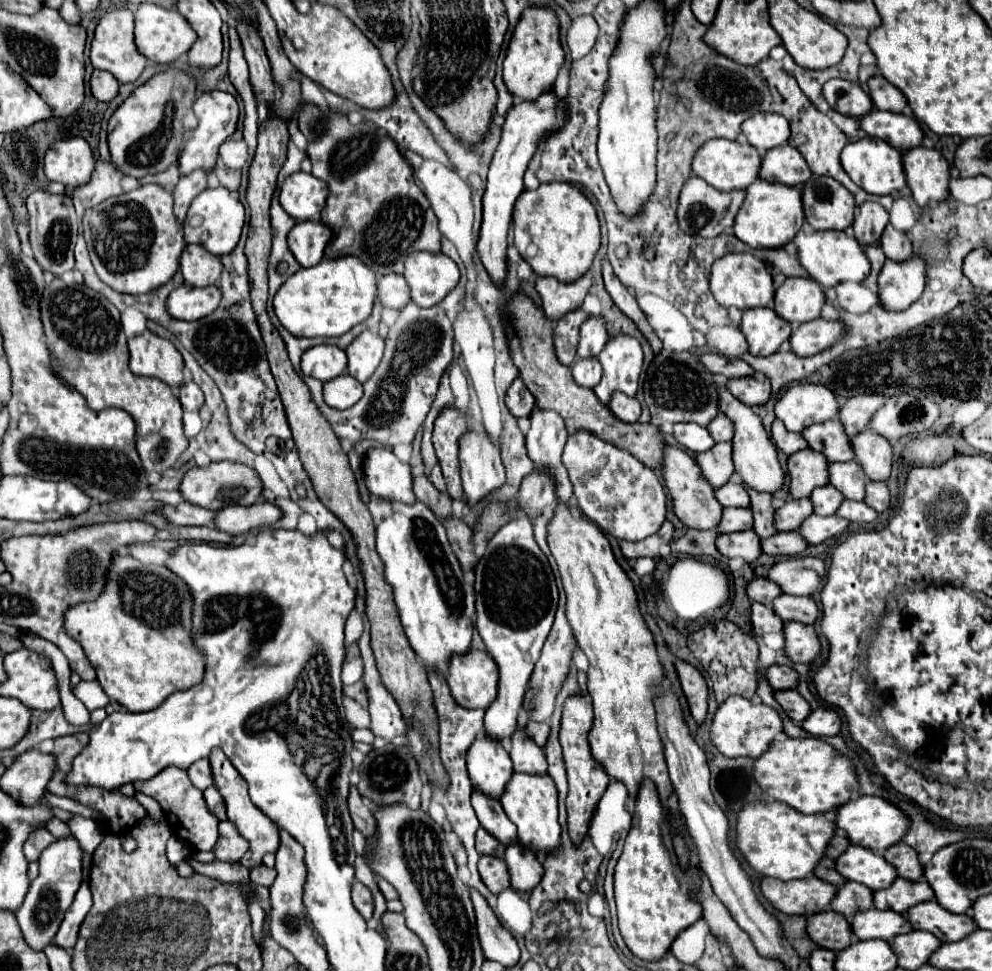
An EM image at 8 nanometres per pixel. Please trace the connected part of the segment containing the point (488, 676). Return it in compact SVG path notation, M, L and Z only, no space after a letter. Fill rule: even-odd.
M476 649L452 655L446 681L458 705L466 709L486 709L492 703L492 697L496 697L496 663L486 651Z

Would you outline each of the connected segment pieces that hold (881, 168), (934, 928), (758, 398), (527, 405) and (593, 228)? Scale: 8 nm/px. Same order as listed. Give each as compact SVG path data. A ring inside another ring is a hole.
M866 137L866 139L860 139L860 141L848 143L842 149L840 159L842 159L842 167L850 175L850 179L868 193L890 195L890 193L896 193L896 191L906 187L906 175L904 175L904 167L902 167L902 153L898 149L894 149L892 145L888 145L886 141L882 141L882 139Z
M936 901L918 903L910 907L904 913L904 917L912 925L912 929L930 931L940 941L960 941L976 929L976 925L972 925L972 919L968 915L948 913L946 909L940 909Z
M740 377L740 379L730 379L728 389L732 391L738 401L744 405L764 405L770 399L770 381L768 379L758 379L758 377Z
M520 377L510 385L510 389L506 391L506 407L508 411L520 419L520 417L528 417L530 409L534 407L534 397L532 393L526 389L526 385L520 381Z
M542 183L534 191L524 191L516 199L514 211L514 245L530 263L536 275L556 277L570 283L582 277L600 247L600 223L588 197L570 183Z

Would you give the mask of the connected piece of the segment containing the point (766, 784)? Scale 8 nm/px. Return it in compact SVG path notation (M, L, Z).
M784 737L772 741L768 751L756 759L752 777L764 795L782 801L806 815L832 811L834 807L848 803L858 793L858 779L848 757L838 755L828 743L818 737Z

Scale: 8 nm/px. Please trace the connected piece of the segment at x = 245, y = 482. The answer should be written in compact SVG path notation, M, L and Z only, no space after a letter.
M220 461L210 463L208 467L192 467L184 473L180 483L180 495L184 501L190 501L192 505L200 505L212 511L218 511L228 505L252 505L258 501L262 489L262 481L254 469L248 469L240 463L232 461Z

